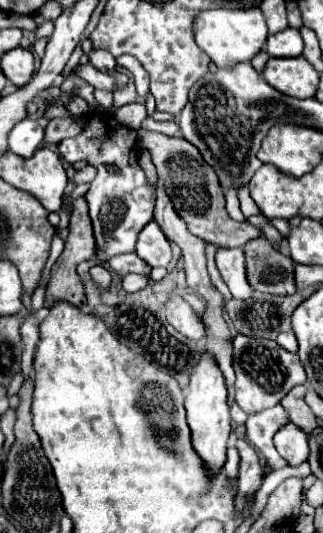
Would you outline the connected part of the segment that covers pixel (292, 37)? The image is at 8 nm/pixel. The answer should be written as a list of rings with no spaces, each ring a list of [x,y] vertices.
[[[287,27],[267,39],[269,57],[297,57],[303,51],[303,39],[297,29]]]

